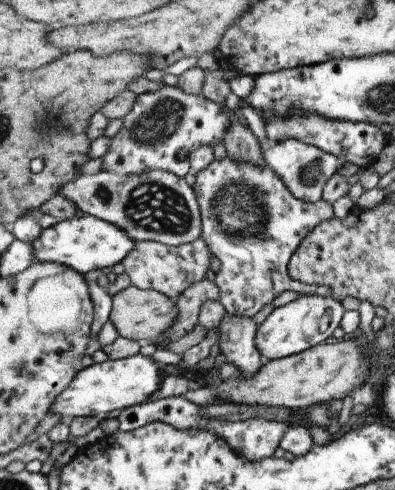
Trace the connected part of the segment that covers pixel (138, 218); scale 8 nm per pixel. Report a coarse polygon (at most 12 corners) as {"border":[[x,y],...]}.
{"border":[[169,172],[78,175],[58,193],[135,243],[201,238],[199,200]]}

